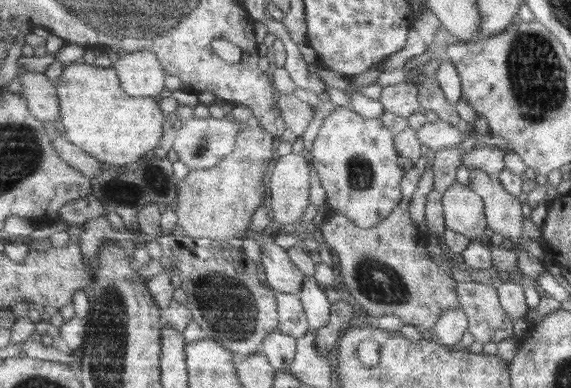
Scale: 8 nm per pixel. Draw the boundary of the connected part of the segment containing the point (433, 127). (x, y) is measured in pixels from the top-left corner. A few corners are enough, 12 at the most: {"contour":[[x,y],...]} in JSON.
{"contour":[[440,119],[417,131],[429,154],[458,147],[463,135]]}

